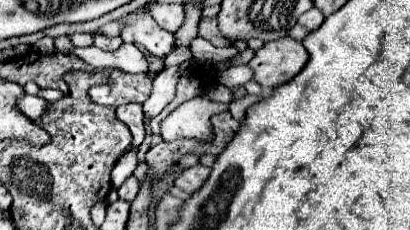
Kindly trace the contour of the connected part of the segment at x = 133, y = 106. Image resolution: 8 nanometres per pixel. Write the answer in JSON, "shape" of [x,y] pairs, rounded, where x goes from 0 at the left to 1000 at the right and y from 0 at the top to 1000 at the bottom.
{"shape":[[[317,448],[317,457],[293,457],[283,474],[283,517],[293,517],[312,561],[322,570],[322,630],[312,657],[332,648],[351,613],[351,500],[346,500],[346,457],[341,448]]]}

